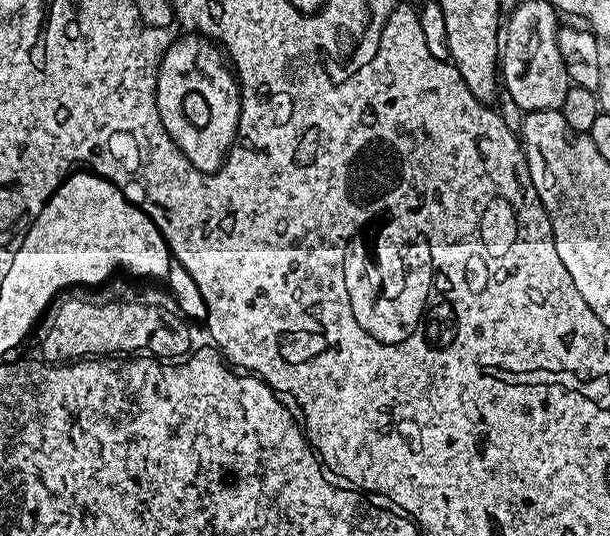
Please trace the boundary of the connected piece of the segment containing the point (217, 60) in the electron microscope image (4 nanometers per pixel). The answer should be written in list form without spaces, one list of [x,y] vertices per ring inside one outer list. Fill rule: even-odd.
[[[200,34],[182,35],[166,49],[164,59],[177,64],[179,79],[189,81],[184,88],[183,85],[177,84],[175,73],[162,71],[157,78],[155,110],[163,114],[189,112],[189,124],[197,131],[189,136],[189,145],[187,145],[189,159],[205,172],[217,170],[226,154],[231,153],[233,142],[239,134],[239,114],[246,108],[247,102],[243,77],[240,76],[237,67],[230,62],[222,45]],[[202,141],[208,141],[206,148],[210,153],[201,151]]]

